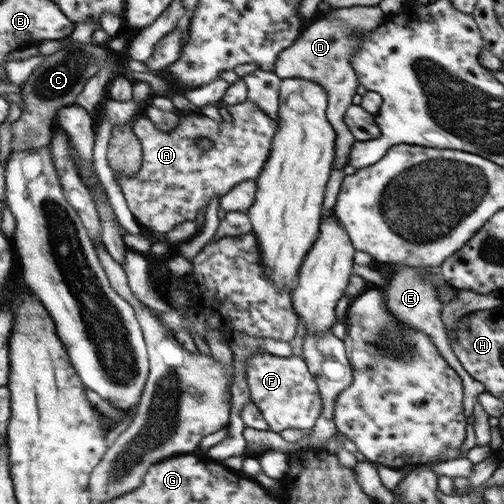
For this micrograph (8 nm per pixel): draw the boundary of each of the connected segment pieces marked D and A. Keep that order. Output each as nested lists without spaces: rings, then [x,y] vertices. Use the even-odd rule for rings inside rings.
[[[354,6],[350,8],[330,9],[328,13],[318,14],[314,20],[309,22],[303,29],[302,35],[298,37],[288,48],[282,50],[275,62],[273,70],[281,79],[300,77],[312,82],[317,82],[323,86],[328,93],[327,119],[336,132],[335,141],[335,161],[333,168],[342,168],[349,164],[349,154],[355,139],[351,134],[350,128],[346,124],[346,118],[349,115],[353,98],[356,94],[356,88],[360,86],[356,71],[350,64],[351,54],[359,45],[359,38],[365,35],[366,31],[377,29],[387,16],[379,6]]]
[[[254,101],[228,106],[232,121],[218,123],[206,115],[179,116],[179,125],[172,132],[162,132],[143,113],[132,120],[133,130],[144,147],[144,161],[141,170],[135,176],[121,176],[115,173],[117,180],[134,218],[142,226],[142,232],[154,230],[166,234],[177,224],[186,220],[196,220],[198,210],[209,204],[211,198],[220,197],[233,189],[239,182],[256,180],[262,172],[270,154],[272,138],[277,132],[277,123],[268,113],[263,111]],[[208,139],[212,142],[209,149],[200,149],[197,141]]]

